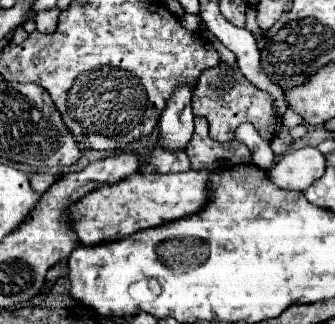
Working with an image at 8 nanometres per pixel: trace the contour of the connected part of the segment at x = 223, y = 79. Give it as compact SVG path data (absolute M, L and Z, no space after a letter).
M221 60L221 64L207 68L193 88L193 114L203 116L209 120L211 138L217 142L231 142L235 140L235 130L239 124L249 122L257 128L263 140L271 142L275 138L277 126L281 124L281 116L277 114L273 106L273 96L255 88L241 72L239 68L231 68L227 62Z

